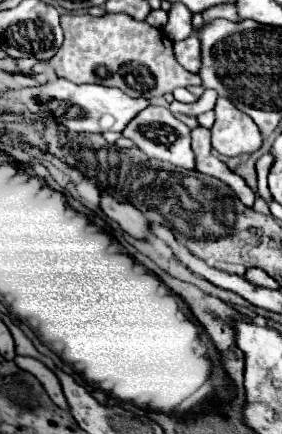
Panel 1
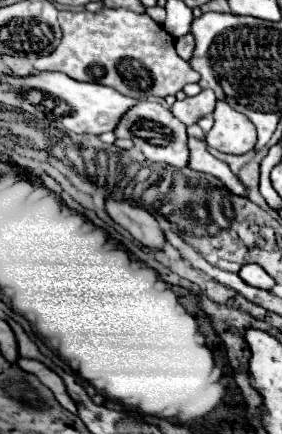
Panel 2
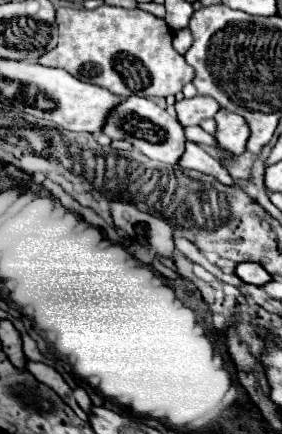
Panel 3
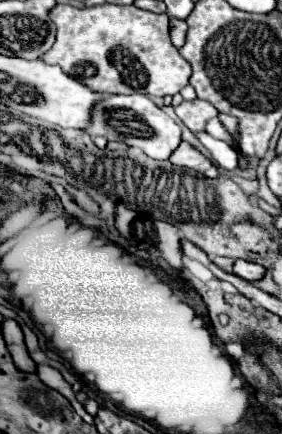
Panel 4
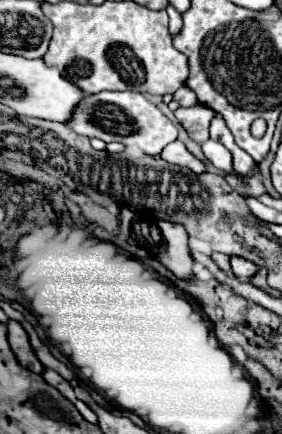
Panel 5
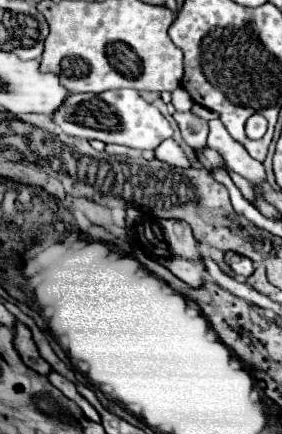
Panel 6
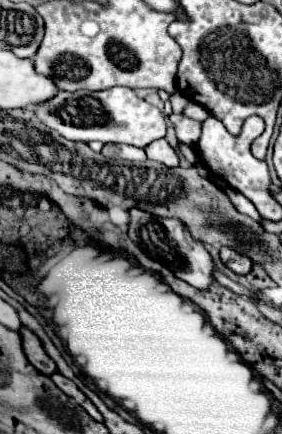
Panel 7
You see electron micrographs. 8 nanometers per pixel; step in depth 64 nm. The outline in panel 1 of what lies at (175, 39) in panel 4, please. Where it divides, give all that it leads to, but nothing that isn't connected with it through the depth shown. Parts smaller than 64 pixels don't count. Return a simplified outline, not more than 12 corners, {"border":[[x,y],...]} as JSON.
{"border":[[196,34],[174,42],[176,60],[190,72],[200,68]]}

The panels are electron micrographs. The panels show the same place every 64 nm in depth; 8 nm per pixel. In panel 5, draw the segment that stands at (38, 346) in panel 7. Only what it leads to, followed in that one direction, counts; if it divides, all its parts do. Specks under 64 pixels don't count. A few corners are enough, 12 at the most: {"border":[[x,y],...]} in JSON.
{"border":[[8,322],[8,342],[24,368],[42,374],[42,362],[30,346],[26,330]]}

